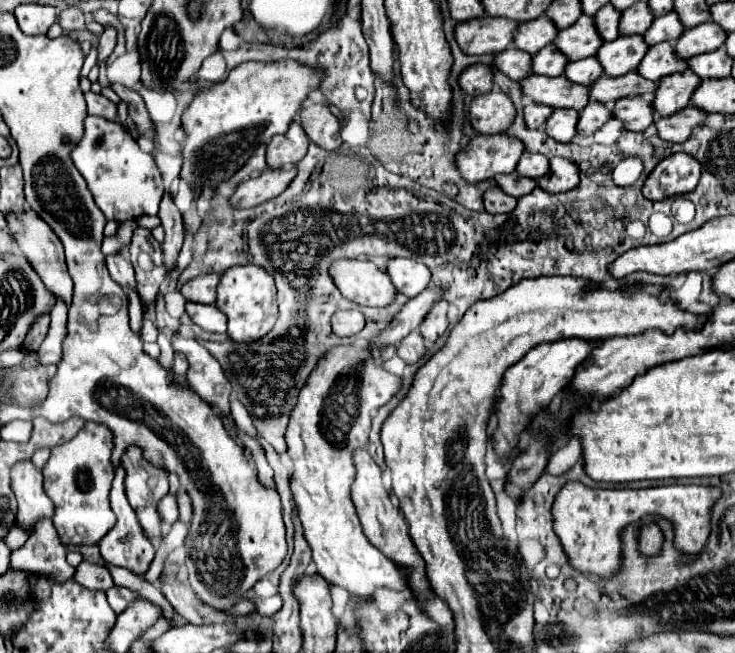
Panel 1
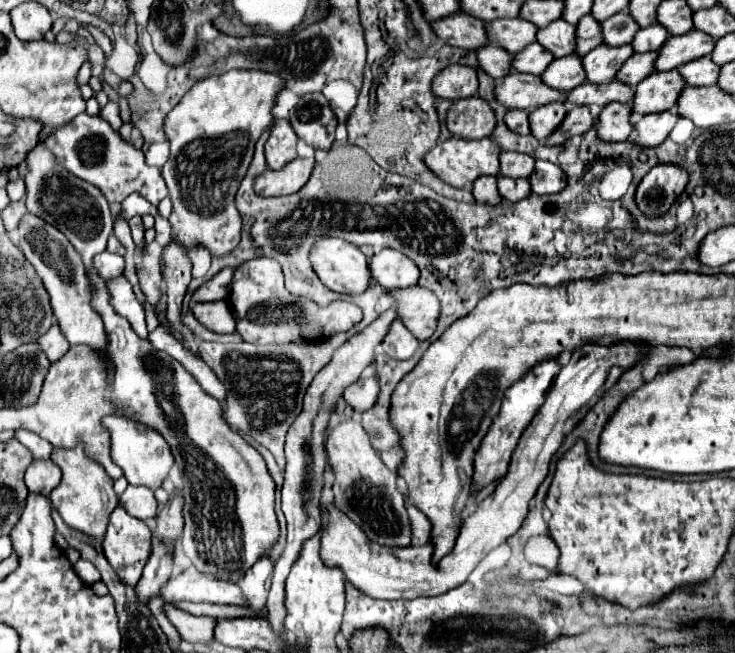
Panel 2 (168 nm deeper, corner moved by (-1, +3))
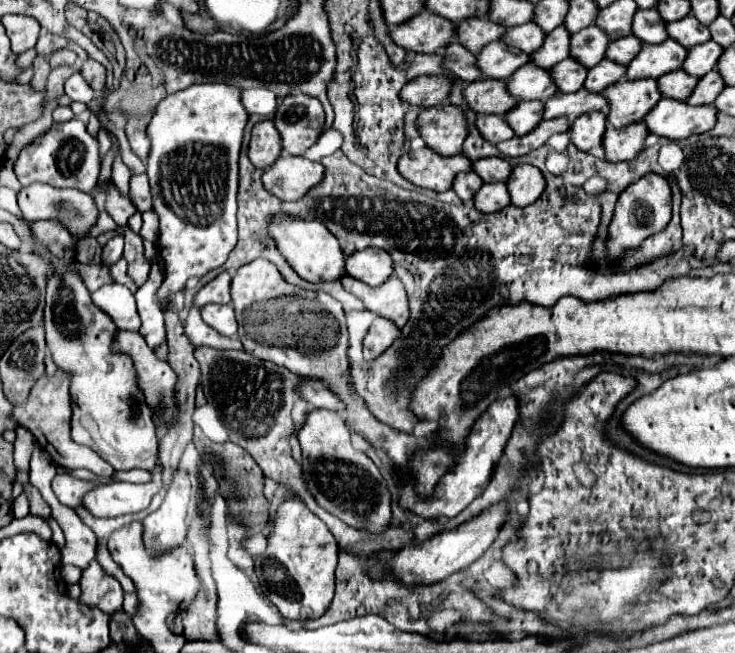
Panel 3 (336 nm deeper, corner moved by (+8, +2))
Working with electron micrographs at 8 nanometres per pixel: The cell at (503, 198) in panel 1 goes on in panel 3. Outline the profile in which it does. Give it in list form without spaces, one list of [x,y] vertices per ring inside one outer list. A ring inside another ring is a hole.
[[[459,173],[455,177],[455,183],[453,183],[453,191],[459,195],[461,201],[473,201],[475,193],[481,189],[483,185],[483,179],[477,175],[477,173]]]

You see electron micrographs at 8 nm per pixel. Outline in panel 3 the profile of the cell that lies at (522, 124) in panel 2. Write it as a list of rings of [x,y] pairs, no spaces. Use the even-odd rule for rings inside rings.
[[[477,115],[477,127],[481,135],[491,143],[501,143],[515,137],[515,131],[509,127],[503,115]]]

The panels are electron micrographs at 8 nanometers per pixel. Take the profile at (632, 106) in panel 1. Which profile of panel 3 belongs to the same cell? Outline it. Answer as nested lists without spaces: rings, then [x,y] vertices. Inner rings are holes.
[[[591,111],[581,115],[571,125],[571,141],[581,149],[589,151],[603,143],[603,135],[607,129],[607,115],[603,111]]]

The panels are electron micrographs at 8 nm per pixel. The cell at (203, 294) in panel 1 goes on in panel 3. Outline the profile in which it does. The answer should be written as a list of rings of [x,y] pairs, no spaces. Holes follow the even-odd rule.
[[[227,271],[219,273],[213,281],[209,281],[197,295],[195,295],[195,307],[203,307],[207,303],[229,303],[229,283],[231,277]]]

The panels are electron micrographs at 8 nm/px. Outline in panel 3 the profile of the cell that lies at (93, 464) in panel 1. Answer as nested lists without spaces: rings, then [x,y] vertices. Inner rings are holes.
[[[55,475],[53,479],[53,493],[57,495],[57,499],[71,507],[71,509],[77,509],[79,505],[83,505],[83,497],[85,493],[93,491],[97,485],[91,483],[91,481],[81,481],[81,479],[75,479],[71,475]]]

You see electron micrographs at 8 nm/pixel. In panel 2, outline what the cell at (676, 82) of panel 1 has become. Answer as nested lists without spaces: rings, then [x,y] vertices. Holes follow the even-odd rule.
[[[676,70],[652,72],[636,86],[632,112],[644,116],[644,114],[672,110],[678,102],[682,88],[684,88],[684,78],[676,74]]]

